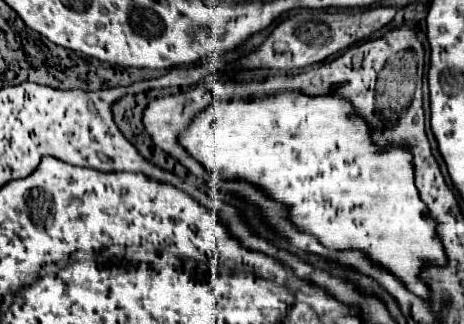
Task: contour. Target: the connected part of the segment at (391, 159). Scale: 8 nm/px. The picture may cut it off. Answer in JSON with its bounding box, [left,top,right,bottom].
[181,92,445,298]

